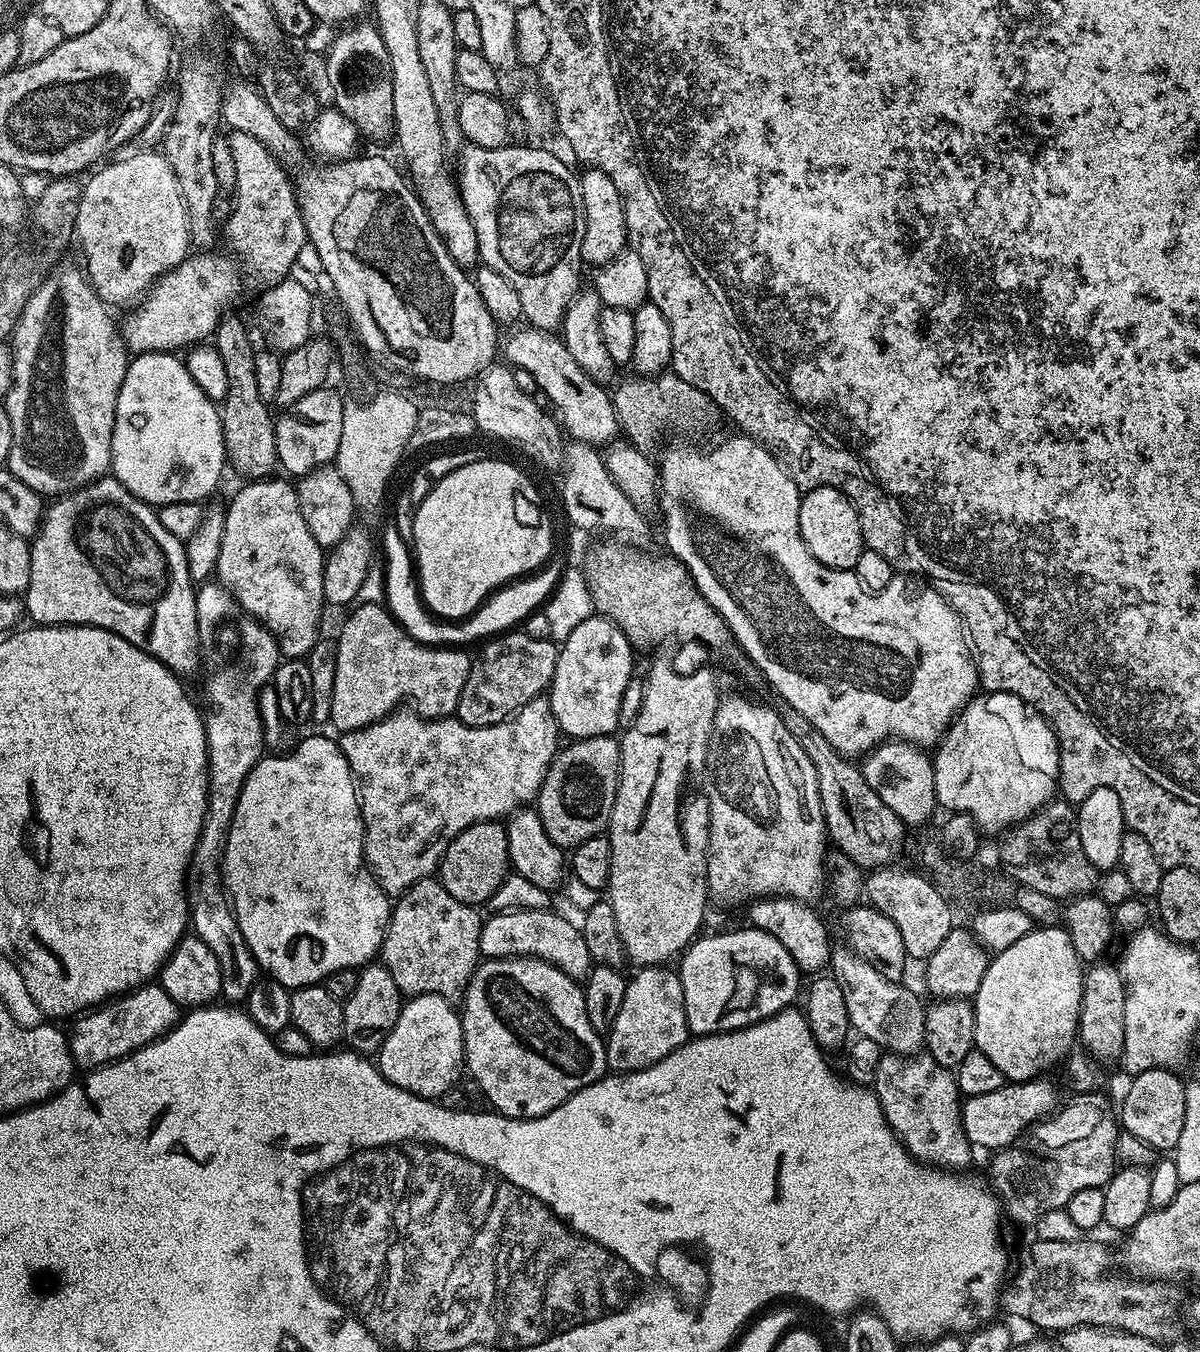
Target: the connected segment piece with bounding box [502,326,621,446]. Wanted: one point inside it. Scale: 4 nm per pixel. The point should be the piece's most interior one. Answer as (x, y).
(584, 409)

